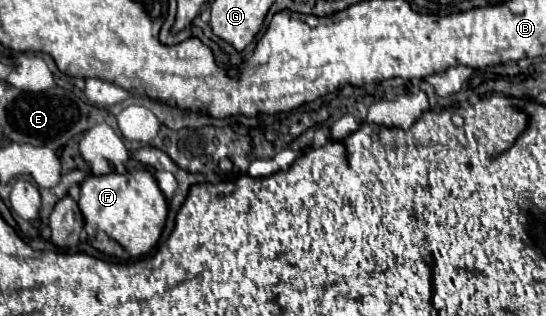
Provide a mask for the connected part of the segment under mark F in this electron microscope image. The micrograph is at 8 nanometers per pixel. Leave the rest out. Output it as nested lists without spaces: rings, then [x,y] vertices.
[[[150,171],[88,175],[80,187],[82,193],[78,207],[84,215],[84,229],[92,247],[102,253],[128,259],[146,255],[158,243],[168,215],[168,201]]]

